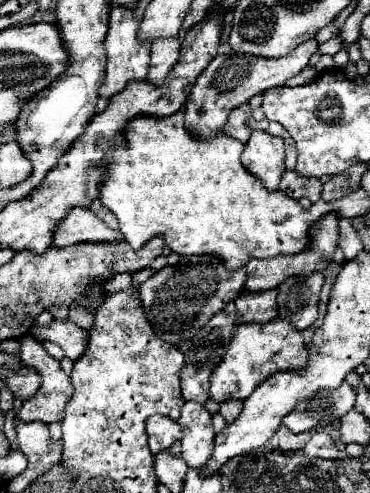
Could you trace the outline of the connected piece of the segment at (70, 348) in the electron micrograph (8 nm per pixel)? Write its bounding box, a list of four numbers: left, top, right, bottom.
[32,318,88,360]

